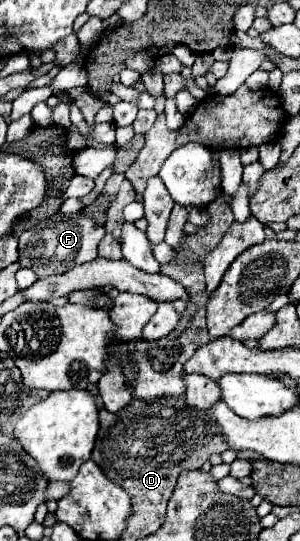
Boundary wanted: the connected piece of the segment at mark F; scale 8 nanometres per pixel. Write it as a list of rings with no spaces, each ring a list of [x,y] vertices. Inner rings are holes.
[[[53,214],[43,220],[39,228],[25,230],[19,238],[19,264],[29,266],[37,278],[45,278],[51,274],[61,274],[71,270],[77,264],[91,262],[97,258],[97,244],[105,236],[105,228],[95,224],[91,218],[79,214]]]

